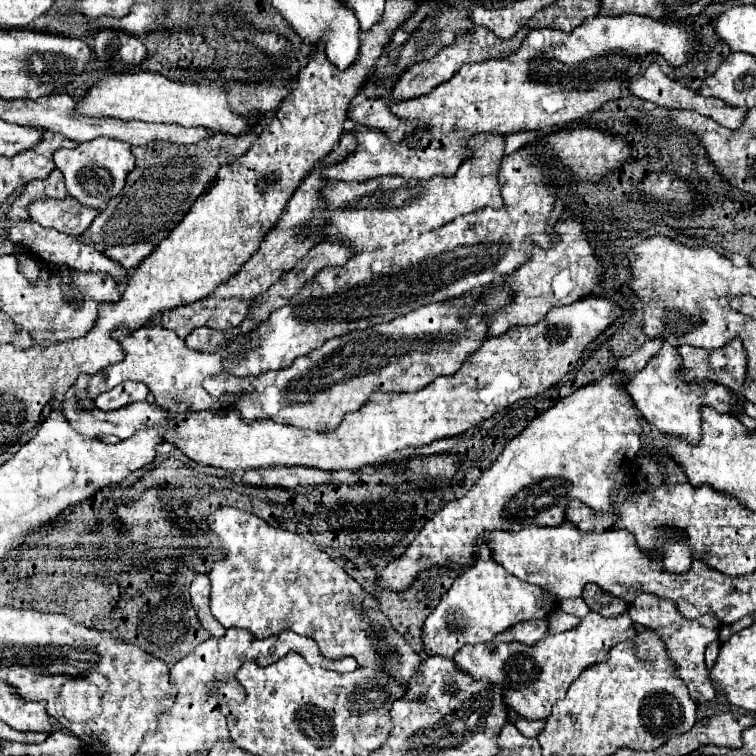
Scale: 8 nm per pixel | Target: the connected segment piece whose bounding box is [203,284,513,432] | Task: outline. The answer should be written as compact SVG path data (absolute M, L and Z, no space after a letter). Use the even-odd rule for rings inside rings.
M493 284L481 292L479 300L467 294L449 302L427 304L387 324L375 324L327 340L321 348L313 350L309 356L297 358L287 368L253 378L217 374L205 378L203 386L215 398L235 394L237 398L231 400L227 408L239 410L241 420L247 424L255 420L273 420L313 432L331 432L349 410L359 410L377 390L417 392L437 376L455 374L487 338L487 316L501 310L511 300L513 290L509 286L503 288L503 284ZM465 308L471 308L467 312L469 318L461 318Z

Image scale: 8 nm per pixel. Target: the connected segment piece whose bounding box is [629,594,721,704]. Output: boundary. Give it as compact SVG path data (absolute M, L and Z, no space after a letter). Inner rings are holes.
M639 594L633 600L633 604L629 606L629 616L633 618L635 624L659 632L659 636L665 640L665 650L669 652L669 658L673 660L673 664L677 668L677 678L683 680L691 698L697 704L711 702L715 698L715 690L713 690L711 680L709 680L703 652L705 652L707 644L717 640L717 636L719 636L721 626L717 622L717 616L705 614L705 616L695 618L695 620L685 620L679 616L677 608L673 604L669 604L669 600L657 600L657 596L649 596L649 594Z

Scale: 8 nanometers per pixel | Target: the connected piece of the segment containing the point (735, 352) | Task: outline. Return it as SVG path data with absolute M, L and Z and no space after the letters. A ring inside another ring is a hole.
M739 338L719 350L703 350L693 346L679 346L677 350L683 360L679 374L685 382L707 380L723 384L735 392L742 391L747 358Z

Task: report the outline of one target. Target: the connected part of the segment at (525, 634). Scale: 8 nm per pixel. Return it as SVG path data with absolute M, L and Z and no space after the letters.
M527 620L527 622L521 622L521 624L515 624L513 628L509 628L507 632L503 634L497 634L493 640L491 640L491 648L495 648L499 642L521 642L521 644L537 644L545 632L547 632L547 620Z

